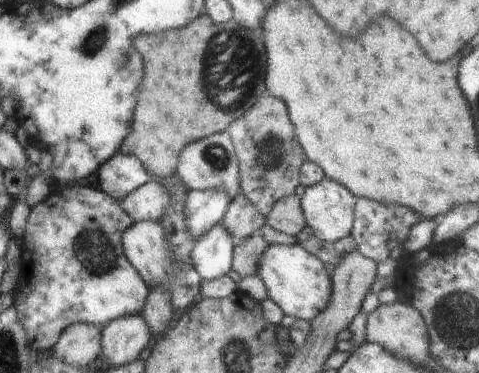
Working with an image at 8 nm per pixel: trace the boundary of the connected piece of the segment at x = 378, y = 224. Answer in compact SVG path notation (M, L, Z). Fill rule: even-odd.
M365 197L356 199L353 217L350 236L355 241L356 249L363 257L367 257L377 264L385 261L395 247L402 249L411 227L423 221L423 217L413 213L407 206L379 203L373 199L365 199Z

